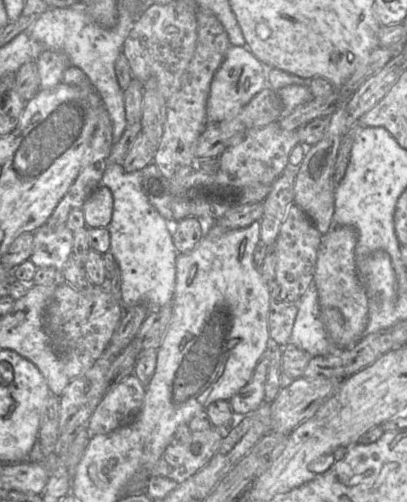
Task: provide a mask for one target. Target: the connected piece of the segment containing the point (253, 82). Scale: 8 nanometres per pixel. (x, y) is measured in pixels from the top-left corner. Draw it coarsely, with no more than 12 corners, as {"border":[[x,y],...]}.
{"border":[[230,46],[207,100],[207,124],[235,117],[267,84],[246,46]]}

